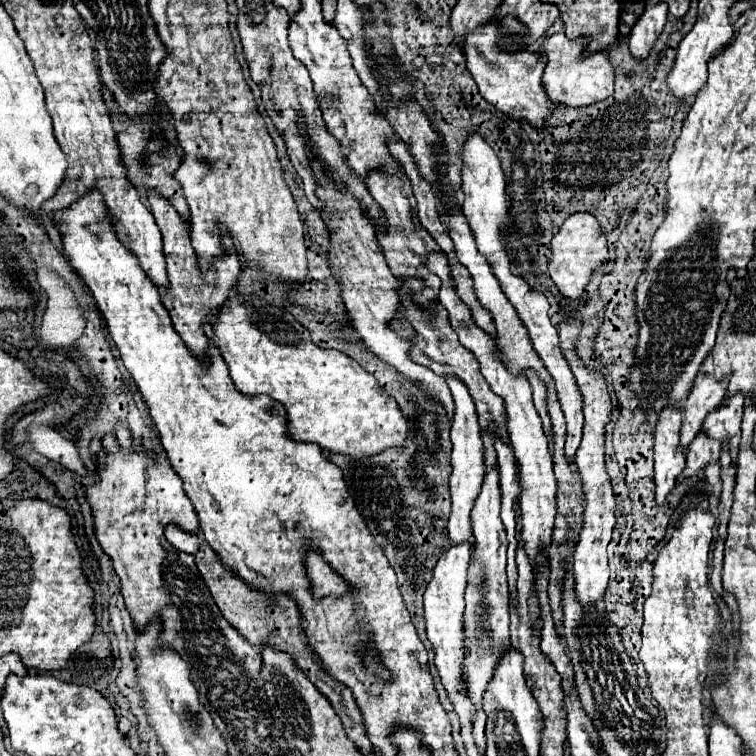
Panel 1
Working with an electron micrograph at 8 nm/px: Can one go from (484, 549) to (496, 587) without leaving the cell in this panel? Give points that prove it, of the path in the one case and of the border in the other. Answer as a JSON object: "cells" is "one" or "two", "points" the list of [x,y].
{"cells":"one","points":[[490,568]]}

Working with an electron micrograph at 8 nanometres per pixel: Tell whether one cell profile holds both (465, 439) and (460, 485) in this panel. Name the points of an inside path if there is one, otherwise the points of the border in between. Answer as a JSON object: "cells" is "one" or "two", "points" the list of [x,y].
{"cells":"one","points":[[462,462]]}

